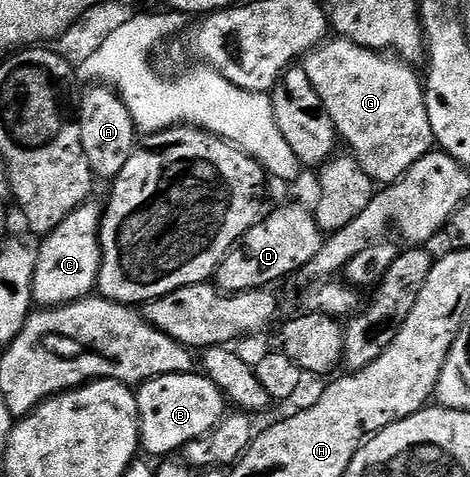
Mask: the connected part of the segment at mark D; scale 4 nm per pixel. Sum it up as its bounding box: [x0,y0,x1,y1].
[212,205,324,293]

